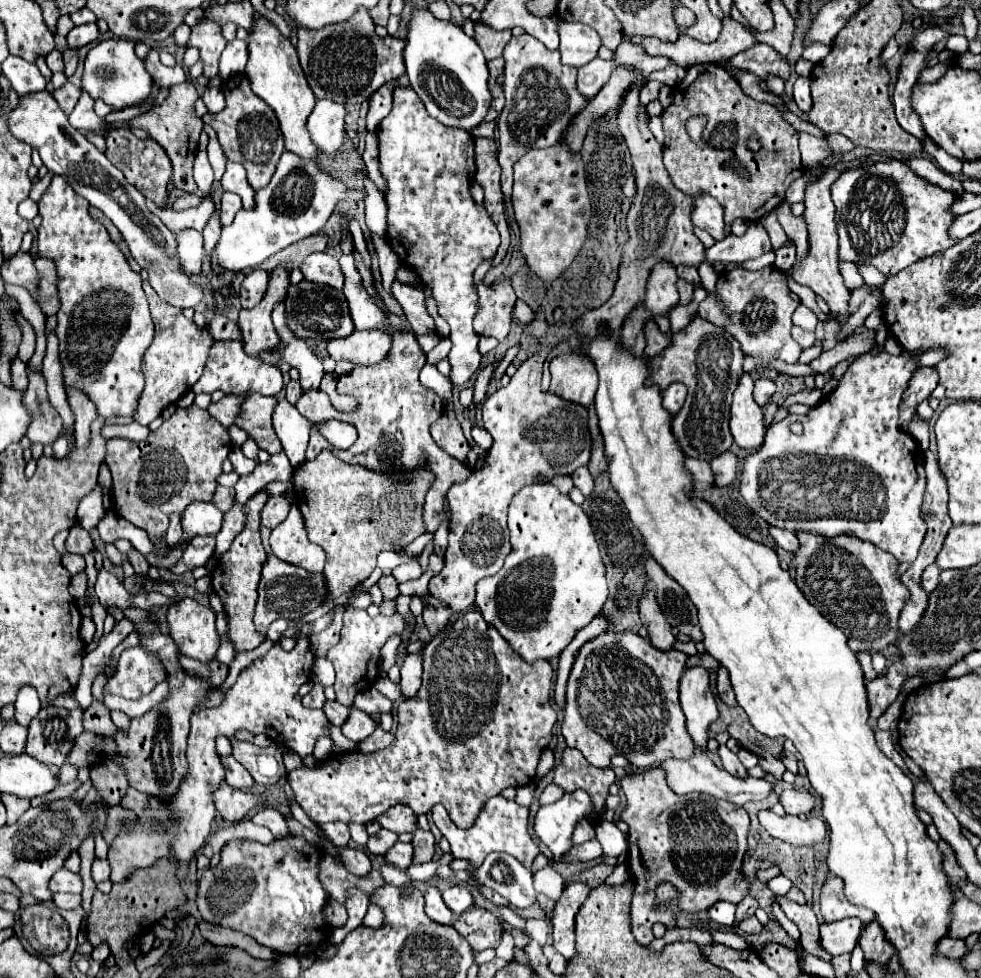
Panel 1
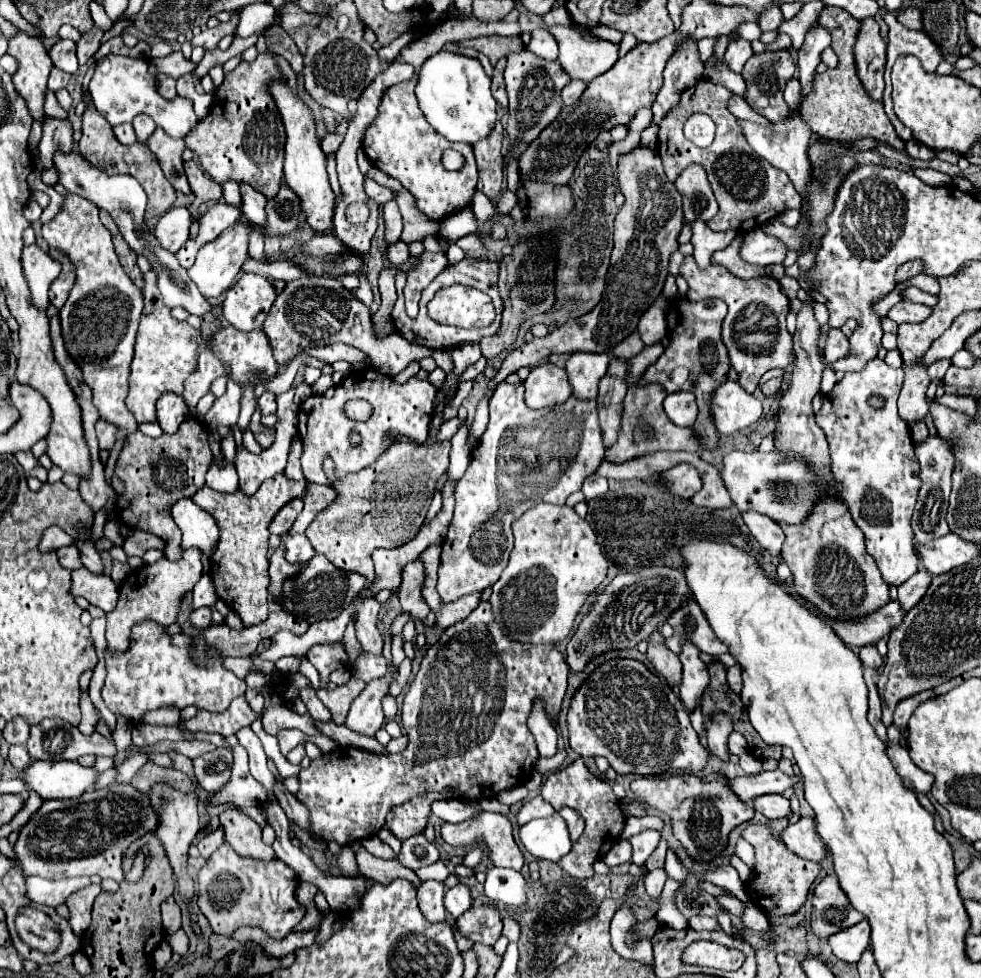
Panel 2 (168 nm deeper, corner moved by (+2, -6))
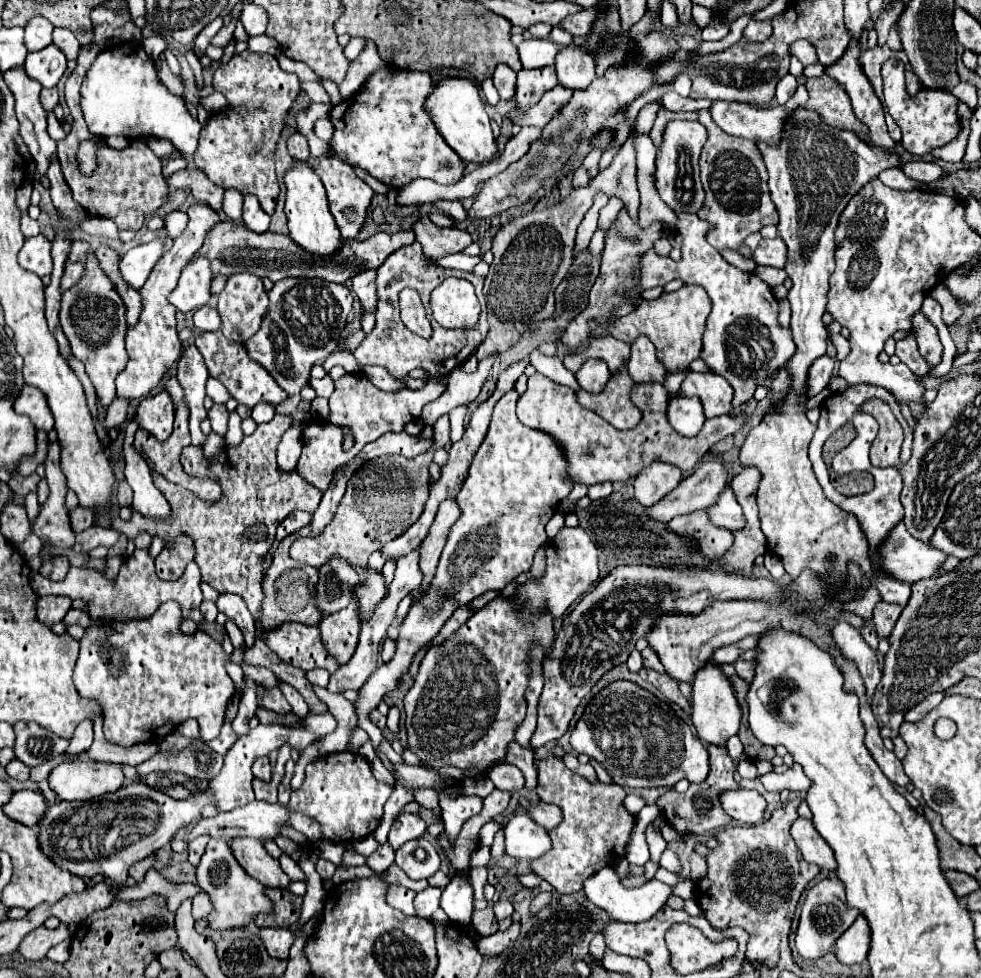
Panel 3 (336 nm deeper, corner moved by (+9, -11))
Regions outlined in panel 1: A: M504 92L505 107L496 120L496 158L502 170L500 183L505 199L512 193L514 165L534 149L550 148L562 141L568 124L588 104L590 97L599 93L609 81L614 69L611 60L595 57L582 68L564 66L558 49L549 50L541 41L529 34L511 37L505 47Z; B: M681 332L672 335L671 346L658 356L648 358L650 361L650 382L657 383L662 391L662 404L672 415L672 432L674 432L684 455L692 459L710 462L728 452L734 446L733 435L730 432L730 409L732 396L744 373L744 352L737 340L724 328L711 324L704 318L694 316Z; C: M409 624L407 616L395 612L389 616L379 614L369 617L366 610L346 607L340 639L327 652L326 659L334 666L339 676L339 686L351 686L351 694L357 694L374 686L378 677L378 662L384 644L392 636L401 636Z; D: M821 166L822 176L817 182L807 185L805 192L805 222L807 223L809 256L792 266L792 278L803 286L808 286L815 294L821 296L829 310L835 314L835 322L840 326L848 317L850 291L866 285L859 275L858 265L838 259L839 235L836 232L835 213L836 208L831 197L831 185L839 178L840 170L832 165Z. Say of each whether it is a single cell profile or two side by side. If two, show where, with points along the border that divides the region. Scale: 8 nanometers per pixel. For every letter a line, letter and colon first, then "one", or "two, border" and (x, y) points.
A: two, border (578, 68), (575, 86), (584, 96), (589, 97)
B: two, border (663, 390), (674, 381), (680, 381), (686, 388), (685, 399), (674, 414), (674, 417)
C: one
D: two, border (838, 259), (838, 270), (844, 283), (850, 290)

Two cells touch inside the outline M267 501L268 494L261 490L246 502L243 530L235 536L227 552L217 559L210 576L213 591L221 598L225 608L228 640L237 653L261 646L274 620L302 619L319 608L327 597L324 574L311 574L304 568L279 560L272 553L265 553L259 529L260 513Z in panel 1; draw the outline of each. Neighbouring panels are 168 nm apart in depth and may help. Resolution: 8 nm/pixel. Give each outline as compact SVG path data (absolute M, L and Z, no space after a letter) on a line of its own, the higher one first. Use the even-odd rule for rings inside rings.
M261 490L246 502L246 521L243 530L238 536L235 536L227 552L217 559L217 564L215 564L213 573L210 576L213 591L221 598L223 608L225 608L227 626L229 626L228 640L233 644L233 648L237 653L255 650L266 640L266 637L262 636L255 628L254 614L258 600L258 584L261 578L262 566L266 559L259 529L260 513L267 501L268 494Z
M272 553L266 554L258 584L258 600L254 614L255 628L262 636L266 637L269 625L274 620L302 619L309 612L313 612L315 608L319 608L326 597L324 574L311 574L304 568L298 568L298 566L279 560Z

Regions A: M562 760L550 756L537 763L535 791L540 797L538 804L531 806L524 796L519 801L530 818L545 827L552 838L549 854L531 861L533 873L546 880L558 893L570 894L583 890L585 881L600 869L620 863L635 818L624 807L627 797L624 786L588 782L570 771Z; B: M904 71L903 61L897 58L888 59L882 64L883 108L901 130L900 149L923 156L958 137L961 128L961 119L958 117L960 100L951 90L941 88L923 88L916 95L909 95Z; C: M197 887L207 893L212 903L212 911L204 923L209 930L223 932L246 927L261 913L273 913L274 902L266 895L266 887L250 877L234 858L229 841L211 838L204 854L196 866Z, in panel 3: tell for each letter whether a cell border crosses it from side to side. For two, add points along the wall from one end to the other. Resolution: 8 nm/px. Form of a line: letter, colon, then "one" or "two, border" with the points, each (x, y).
A: two, border (540, 802), (545, 801), (556, 804), (561, 808), (561, 821), (548, 831)
B: one
C: one

